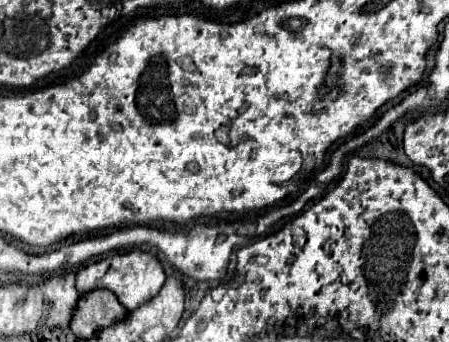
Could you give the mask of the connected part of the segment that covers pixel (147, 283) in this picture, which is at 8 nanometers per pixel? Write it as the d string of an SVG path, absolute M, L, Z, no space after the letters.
M134 248L130 252L106 256L102 260L82 266L76 276L76 290L78 290L78 294L84 294L94 288L106 288L106 290L114 292L120 302L124 302L126 310L132 310L136 306L148 302L152 296L156 296L156 292L160 292L164 280L166 280L166 274L164 274L160 260L150 252L142 252L142 250Z

